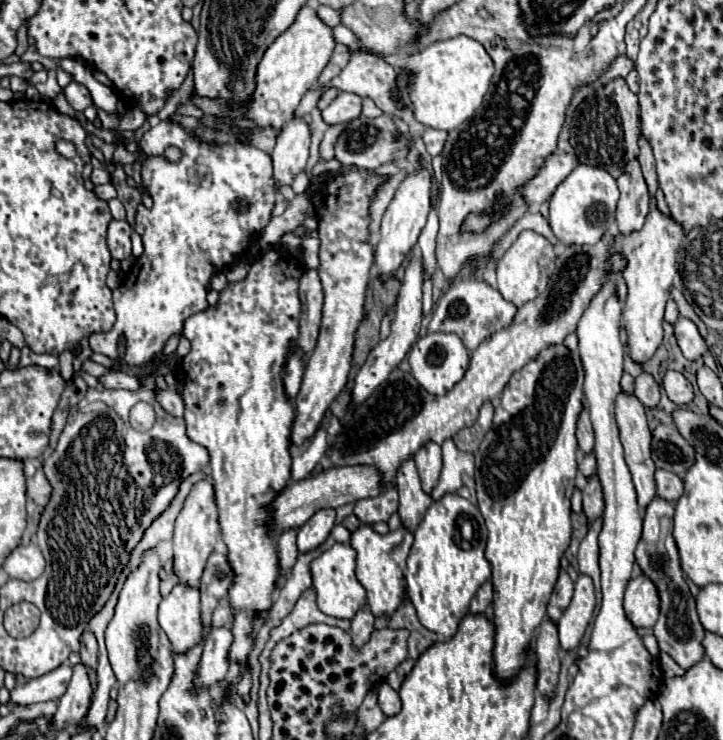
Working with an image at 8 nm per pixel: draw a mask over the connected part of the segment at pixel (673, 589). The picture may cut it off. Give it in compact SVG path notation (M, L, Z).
M654 498L648 504L646 514L644 514L642 538L640 538L638 548L636 548L636 562L642 570L642 574L646 578L650 578L658 588L660 618L654 626L654 636L658 640L660 652L670 654L678 666L690 668L690 664L696 664L704 658L704 652L702 652L704 628L698 620L694 596L690 594L688 584L682 578L684 574L682 574L680 560L678 560L678 548L676 548L674 538L672 538L672 516L674 516L674 506L666 504L666 500Z

